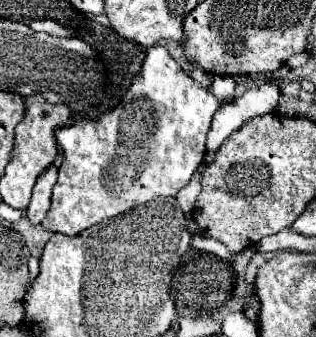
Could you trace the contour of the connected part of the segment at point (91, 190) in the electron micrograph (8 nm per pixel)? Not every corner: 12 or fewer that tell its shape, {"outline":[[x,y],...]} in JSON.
{"outline":[[165,46],[123,102],[55,132],[43,228],[175,196],[226,103]]}

